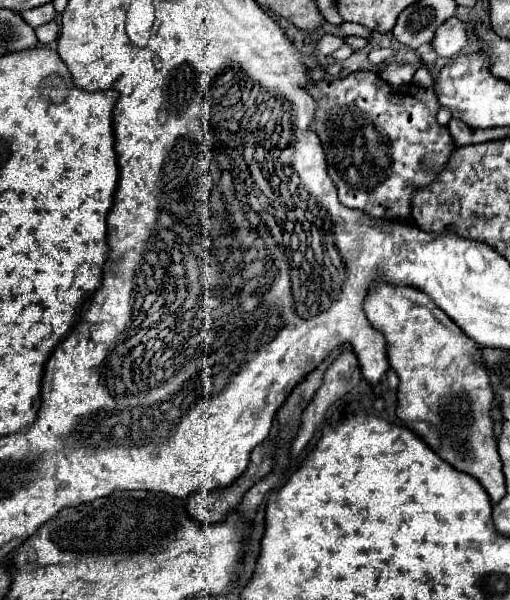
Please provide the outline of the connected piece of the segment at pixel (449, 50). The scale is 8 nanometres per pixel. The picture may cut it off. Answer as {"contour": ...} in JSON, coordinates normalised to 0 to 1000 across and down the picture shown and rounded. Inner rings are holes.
{"contour":[[[880,32],[876,38],[869,38],[869,45],[861,45],[853,65],[849,65],[849,78],[857,85],[861,95],[884,98],[896,88],[904,88],[904,82],[916,75],[920,68],[920,38],[904,35],[904,32]]]}

